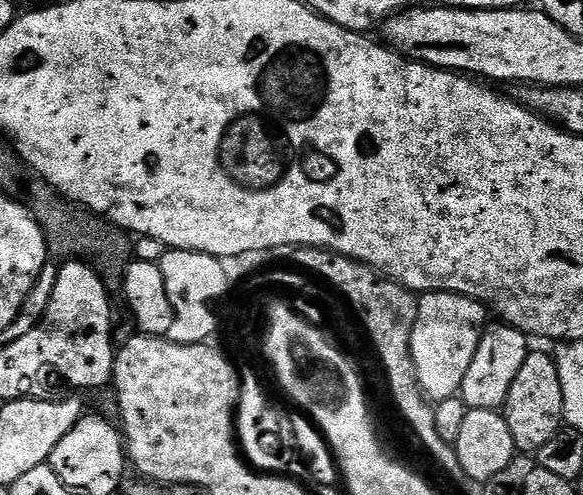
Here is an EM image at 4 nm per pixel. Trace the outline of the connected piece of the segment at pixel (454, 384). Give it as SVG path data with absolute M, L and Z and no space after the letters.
M431 290L417 299L418 315L414 321L414 331L410 337L410 354L414 364L415 380L418 389L427 398L434 398L435 403L445 398L453 398L462 389L464 372L468 372L468 364L472 364L472 356L476 356L476 348L482 339L483 330L487 329L488 311L481 302L473 298L465 298L462 294L449 294L443 290Z

